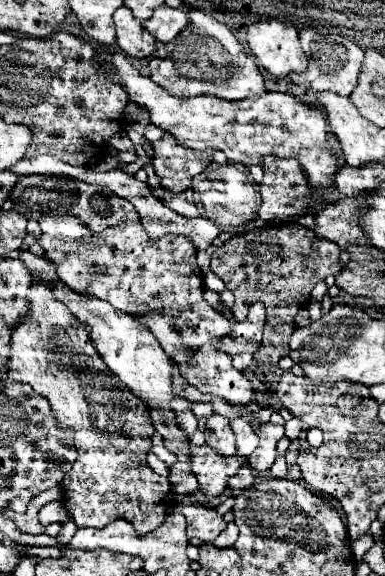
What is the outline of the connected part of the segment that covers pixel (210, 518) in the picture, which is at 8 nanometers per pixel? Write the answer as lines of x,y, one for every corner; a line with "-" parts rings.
184,505
184,515
188,521
188,537
196,537
204,543
212,543
224,529
226,521
214,507
204,505

